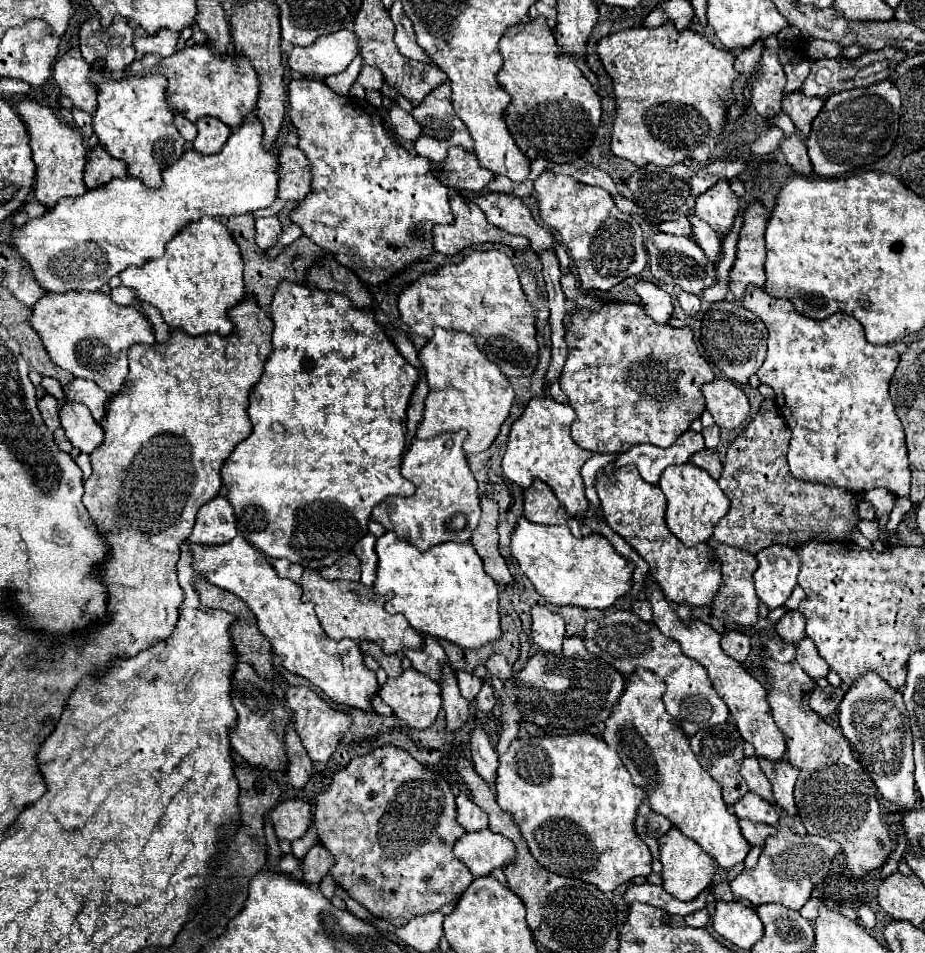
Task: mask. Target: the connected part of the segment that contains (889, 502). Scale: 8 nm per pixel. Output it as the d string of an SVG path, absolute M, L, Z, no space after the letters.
M872 489L872 491L866 491L864 493L864 499L876 509L878 517L884 517L892 511L892 505L894 505L894 495L888 493L886 489Z

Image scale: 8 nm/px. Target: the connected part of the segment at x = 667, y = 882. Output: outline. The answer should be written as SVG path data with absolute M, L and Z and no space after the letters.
M670 827L670 831L658 839L658 849L660 849L660 863L662 863L662 887L672 897L676 897L678 901L692 901L710 885L714 875L714 861L710 861L710 857L702 853L696 841L682 837L678 829Z

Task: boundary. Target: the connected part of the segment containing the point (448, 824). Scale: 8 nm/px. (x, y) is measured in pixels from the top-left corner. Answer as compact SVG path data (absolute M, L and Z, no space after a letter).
M392 745L378 747L378 749L374 749L372 753L368 753L364 757L354 757L342 771L338 771L334 775L334 779L332 779L330 789L326 793L318 795L318 799L316 799L314 825L316 825L320 841L324 843L324 847L336 859L336 865L330 871L336 885L340 885L354 901L358 901L362 907L366 907L374 917L380 917L380 919L392 923L394 927L406 925L416 915L438 911L442 905L452 903L454 899L458 899L458 895L462 895L462 891L472 883L470 869L462 861L456 861L456 857L452 853L454 843L466 833L466 829L462 829L462 825L458 825L458 821L456 821L456 803L454 803L454 795L450 791L450 785L446 781L430 781L428 779L428 769L424 765L420 765L416 759L412 759L406 751L398 749L398 747L392 747Z

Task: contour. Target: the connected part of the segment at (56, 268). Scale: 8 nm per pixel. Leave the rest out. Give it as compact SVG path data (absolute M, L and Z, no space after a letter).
M260 121L242 123L230 139L224 143L220 153L200 155L198 151L186 151L180 161L166 167L162 171L164 187L162 189L146 189L138 179L114 179L94 191L86 191L80 197L60 199L58 205L48 209L42 217L28 221L22 227L14 227L10 231L12 247L18 255L30 265L30 273L34 281L52 293L74 291L98 291L106 285L114 275L122 273L128 267L144 265L150 259L158 259L166 251L166 243L188 223L198 221L202 215L208 217L230 217L254 213L256 209L270 207L278 195L278 155L276 151L262 149L262 125Z

